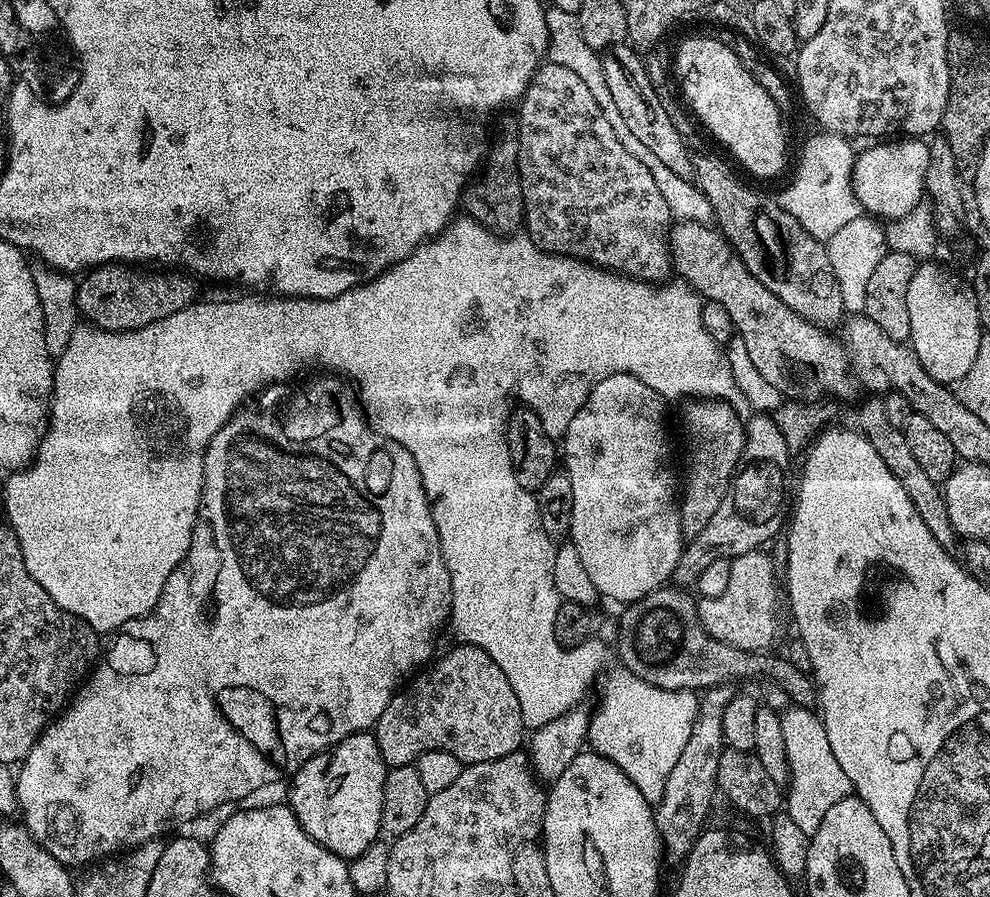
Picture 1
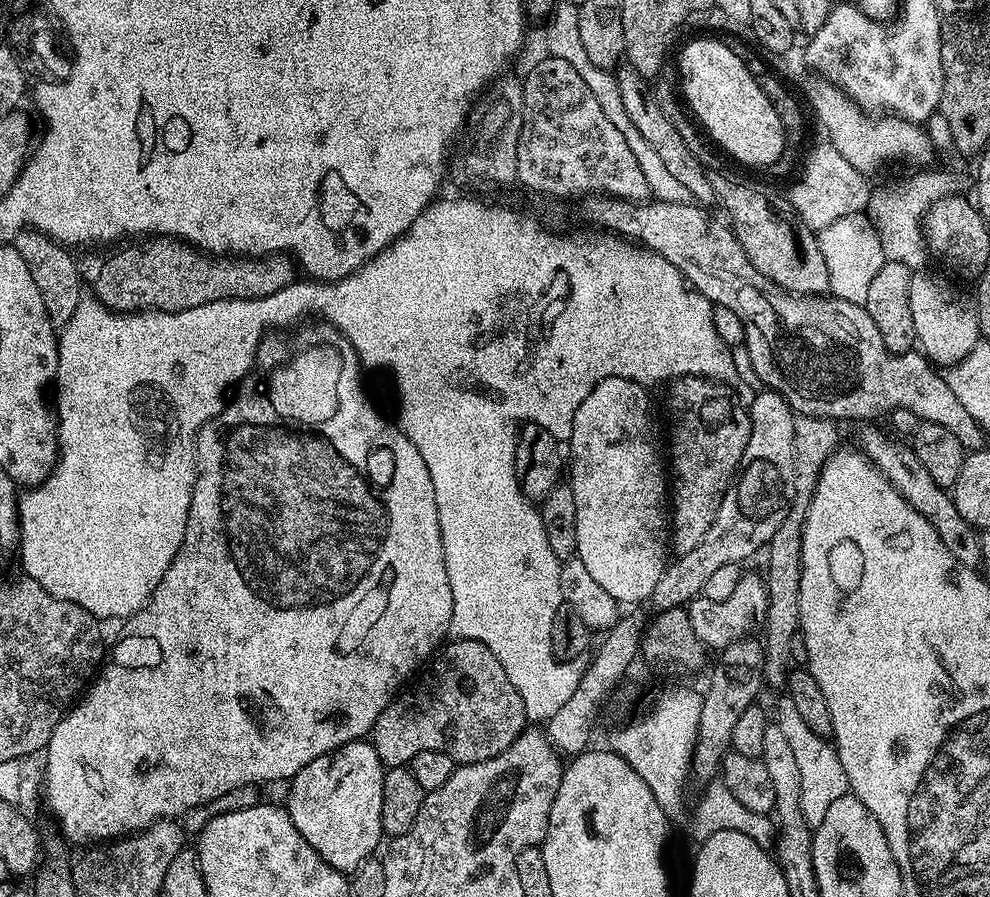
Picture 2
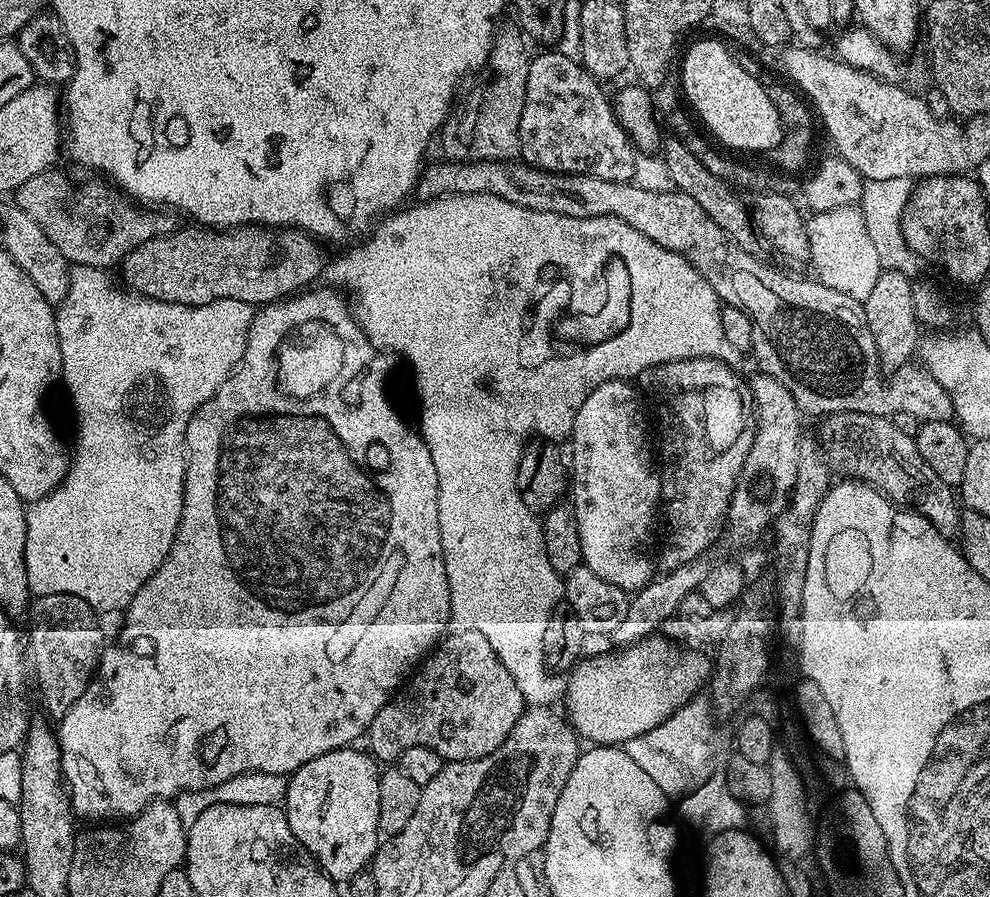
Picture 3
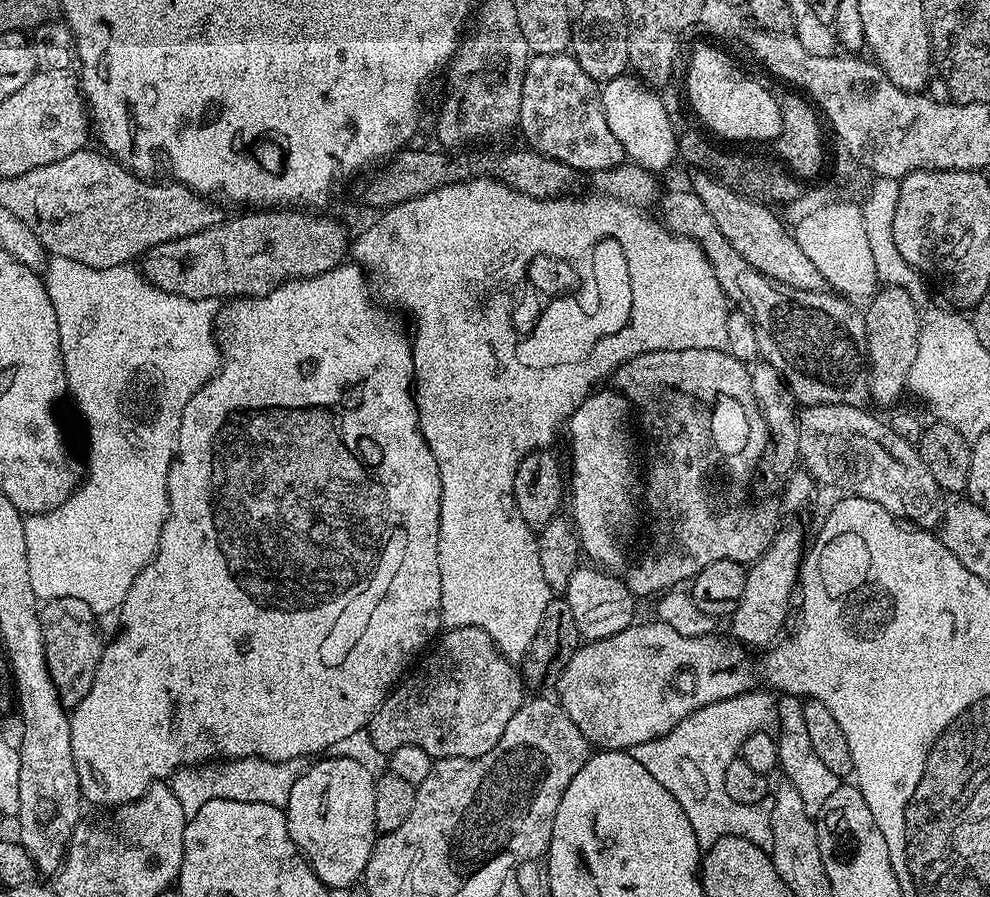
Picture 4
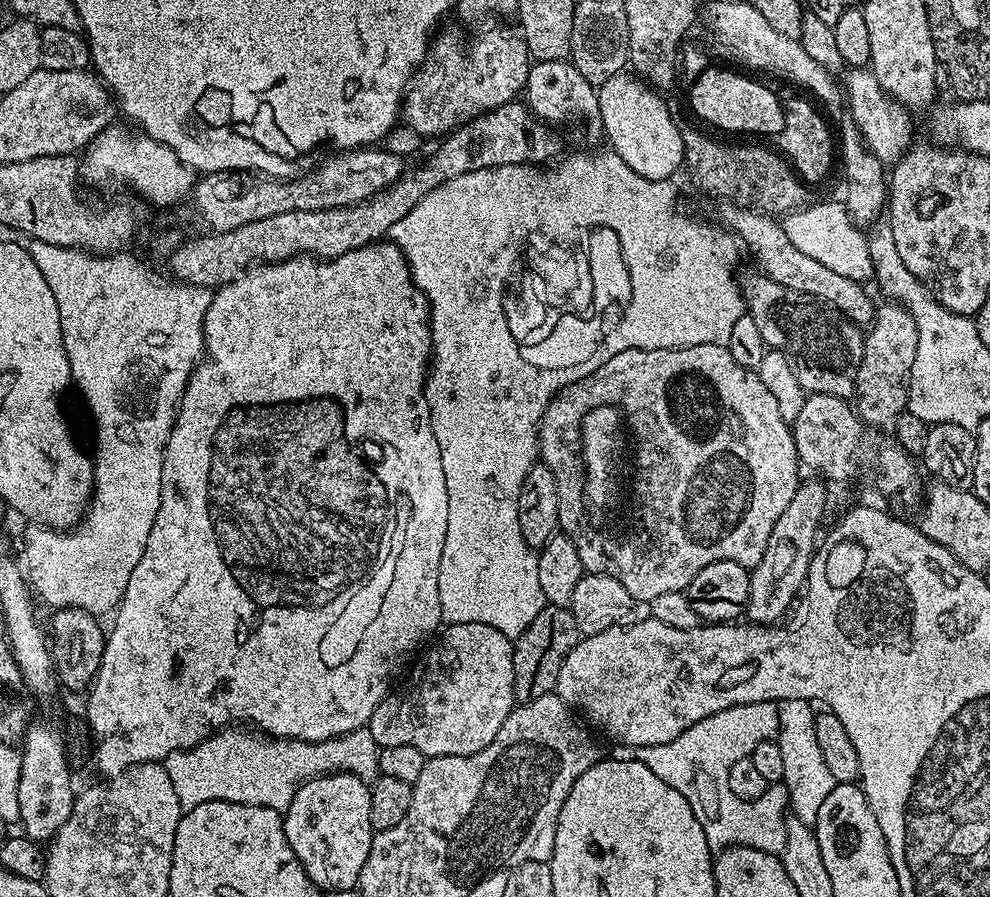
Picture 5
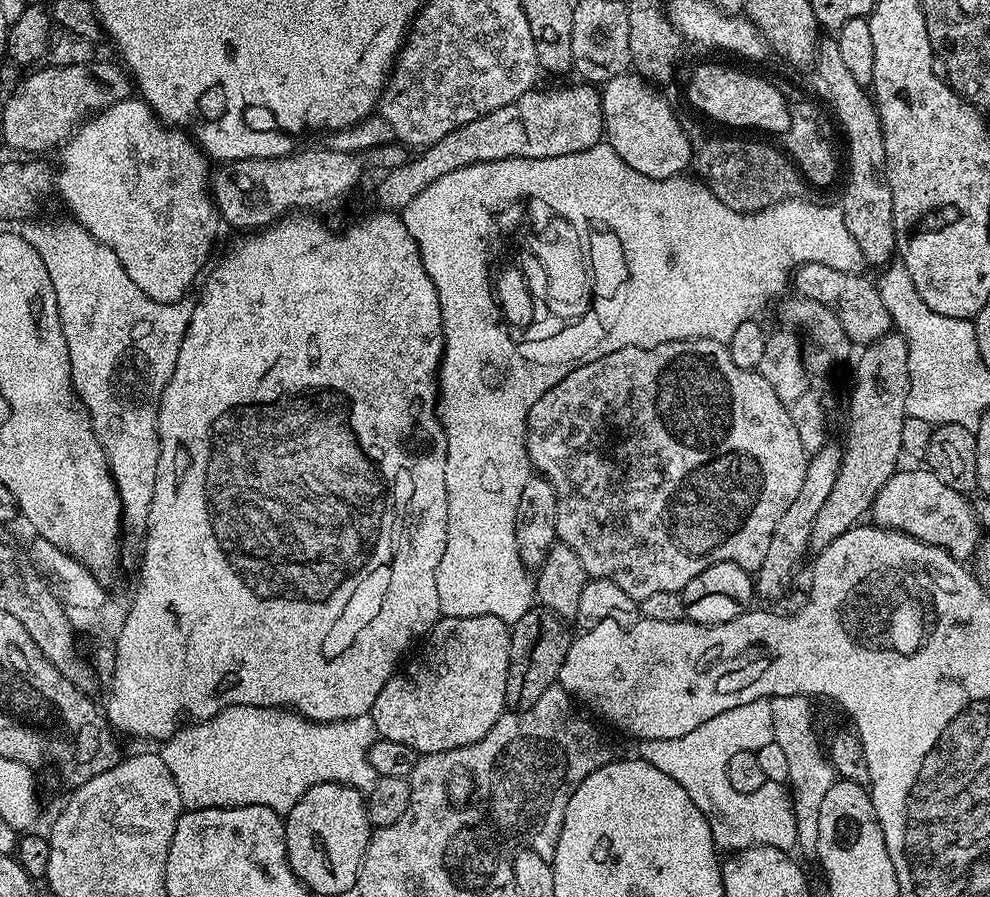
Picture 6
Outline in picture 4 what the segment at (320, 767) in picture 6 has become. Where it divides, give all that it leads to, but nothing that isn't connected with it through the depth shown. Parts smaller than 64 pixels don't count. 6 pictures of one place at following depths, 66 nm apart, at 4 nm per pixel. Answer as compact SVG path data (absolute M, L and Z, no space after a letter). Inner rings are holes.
M229 760L215 766L189 766L177 768L170 777L174 798L182 805L185 817L191 818L206 802L226 798L234 802L262 802L266 806L287 809L290 790L300 776L301 765L282 760Z

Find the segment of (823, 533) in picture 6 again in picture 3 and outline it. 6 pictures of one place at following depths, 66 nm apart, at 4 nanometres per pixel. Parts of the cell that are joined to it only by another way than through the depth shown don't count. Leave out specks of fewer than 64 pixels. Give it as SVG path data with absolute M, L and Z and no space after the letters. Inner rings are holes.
M881 271L878 282L874 282L869 296L862 302L866 326L870 326L870 334L874 334L876 353L883 367L888 370L904 367L917 355L920 346L922 325L917 320L914 310L913 287L913 281L907 276L897 272Z

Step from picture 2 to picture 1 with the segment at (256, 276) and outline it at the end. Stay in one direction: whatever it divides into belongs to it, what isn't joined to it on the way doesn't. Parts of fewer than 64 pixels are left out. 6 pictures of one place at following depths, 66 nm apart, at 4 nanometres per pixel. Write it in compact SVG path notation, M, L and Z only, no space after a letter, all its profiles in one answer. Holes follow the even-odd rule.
M119 262L85 271L76 286L76 306L87 323L108 332L132 332L187 308L197 299L197 281L180 270L145 270Z

